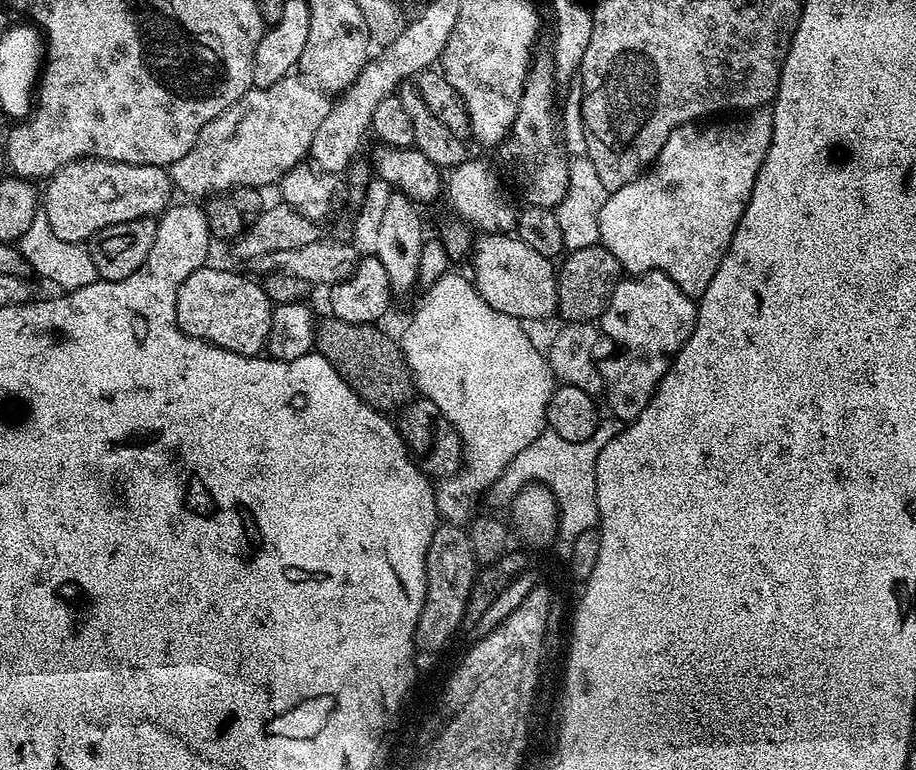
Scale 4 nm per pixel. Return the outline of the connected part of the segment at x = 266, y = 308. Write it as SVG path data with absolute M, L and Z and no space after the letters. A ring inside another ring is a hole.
M201 266L180 283L176 299L176 321L187 336L205 340L222 350L243 356L259 356L265 351L274 307L263 287L236 272Z

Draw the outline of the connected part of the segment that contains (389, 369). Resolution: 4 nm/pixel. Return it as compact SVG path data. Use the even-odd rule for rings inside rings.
M329 315L327 319L321 319L316 326L314 348L318 355L326 358L326 362L330 362L330 366L342 374L342 378L371 408L392 414L395 408L400 410L411 404L414 381L399 343L391 340L376 324L342 322L334 315Z

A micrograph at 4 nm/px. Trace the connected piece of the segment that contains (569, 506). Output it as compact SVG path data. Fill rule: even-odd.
M608 414L601 419L596 433L586 442L566 442L566 438L558 438L558 434L550 430L541 432L538 438L534 438L534 442L530 442L530 446L526 446L526 450L522 450L508 463L506 470L502 470L499 478L490 485L486 493L487 499L490 498L498 507L507 509L528 483L543 484L556 500L558 528L561 533L575 534L593 529L599 519L595 483L596 455L609 438L616 436L623 428L622 420Z

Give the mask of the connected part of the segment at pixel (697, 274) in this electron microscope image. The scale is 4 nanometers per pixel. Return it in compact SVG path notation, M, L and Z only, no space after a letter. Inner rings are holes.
M765 106L758 108L741 116L744 116L741 120L732 120L729 124L705 123L701 126L699 123L693 122L678 126L670 134L670 138L666 138L662 150L656 156L651 167L641 174L637 180L630 181L629 184L622 186L607 197L605 204L600 207L598 213L598 240L601 245L608 248L611 254L614 254L614 258L618 260L621 269L625 273L643 274L646 272L664 272L686 295L693 298L701 296L706 290L706 286L710 286L710 278L714 278L714 274L718 270L722 258L727 254L730 242L736 233L738 222L750 202L750 194L754 190L754 178L758 178L758 170L770 150L770 142L772 141L771 107Z

